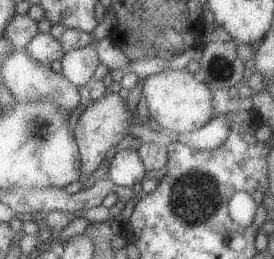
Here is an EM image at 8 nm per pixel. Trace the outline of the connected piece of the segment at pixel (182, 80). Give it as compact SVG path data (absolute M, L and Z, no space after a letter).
M179 63L173 68L164 68L157 74L146 76L141 94L145 97L149 118L167 131L190 133L201 128L213 117L213 93L205 82L198 81L195 74L187 71Z

